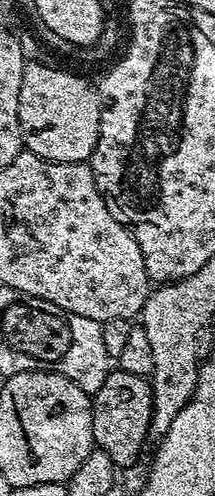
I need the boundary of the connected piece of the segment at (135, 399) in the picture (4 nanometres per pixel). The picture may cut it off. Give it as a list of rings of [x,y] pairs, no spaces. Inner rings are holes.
[[[118,368],[112,369],[105,384],[101,384],[101,388],[91,398],[91,423],[95,446],[109,452],[109,460],[113,460],[116,468],[133,465],[151,434],[152,416],[153,392],[150,381]]]

